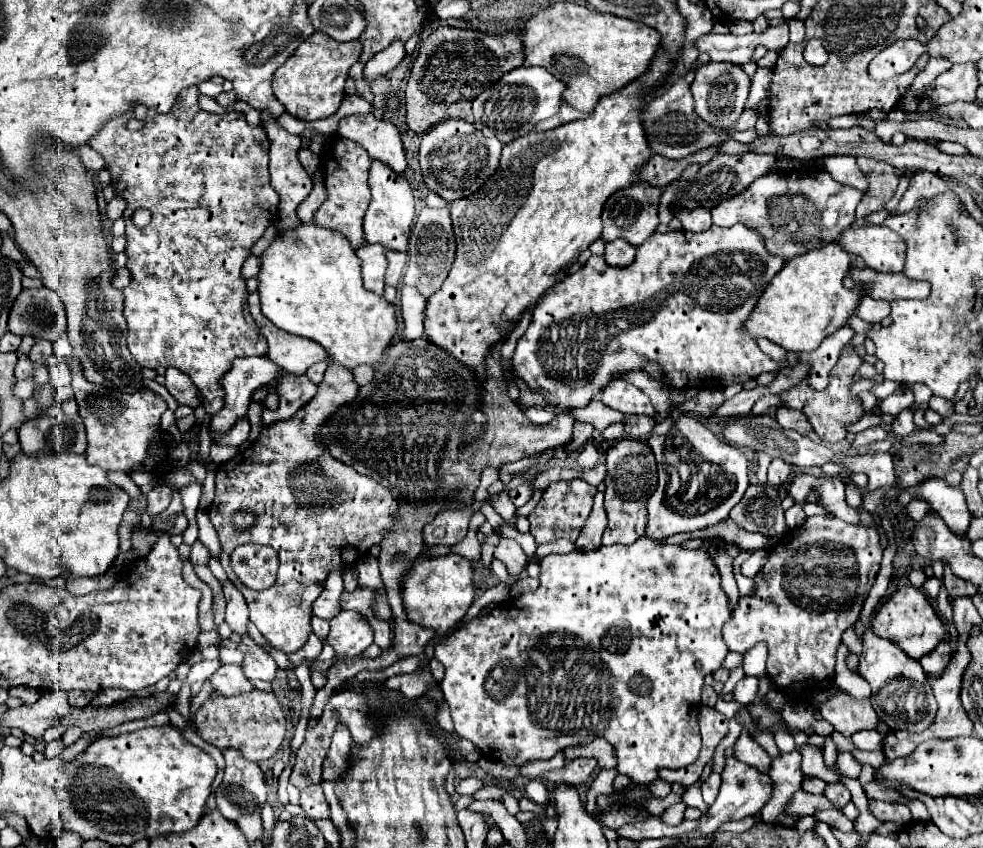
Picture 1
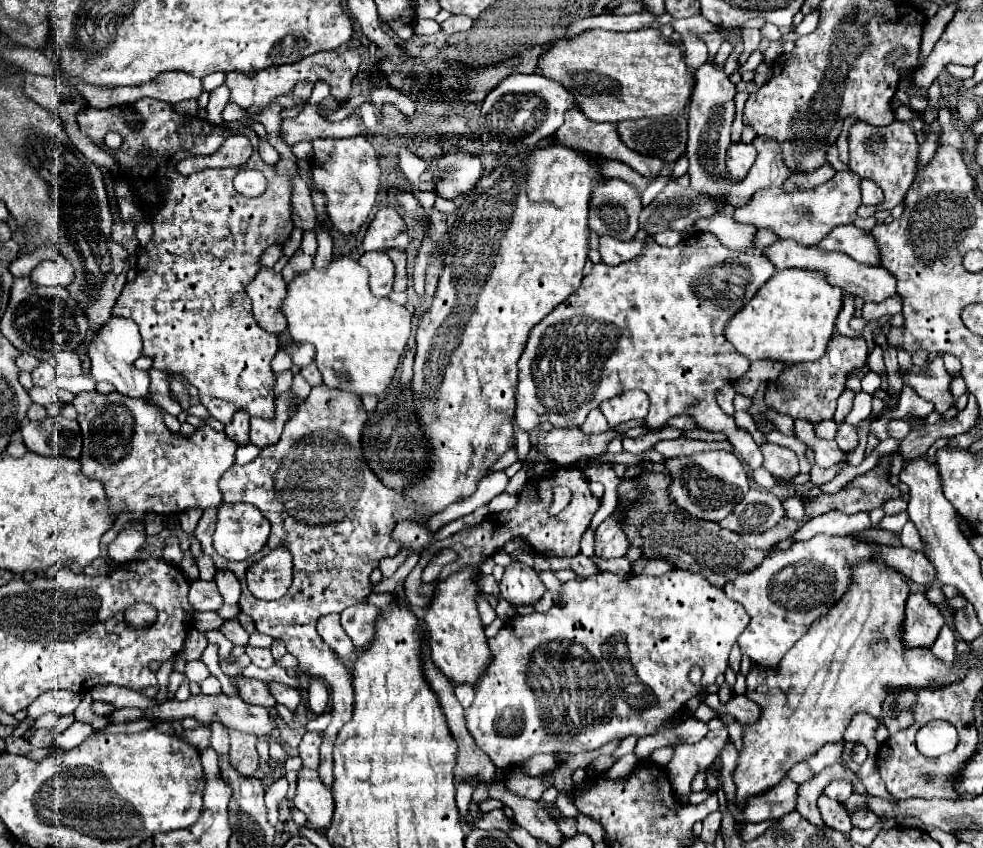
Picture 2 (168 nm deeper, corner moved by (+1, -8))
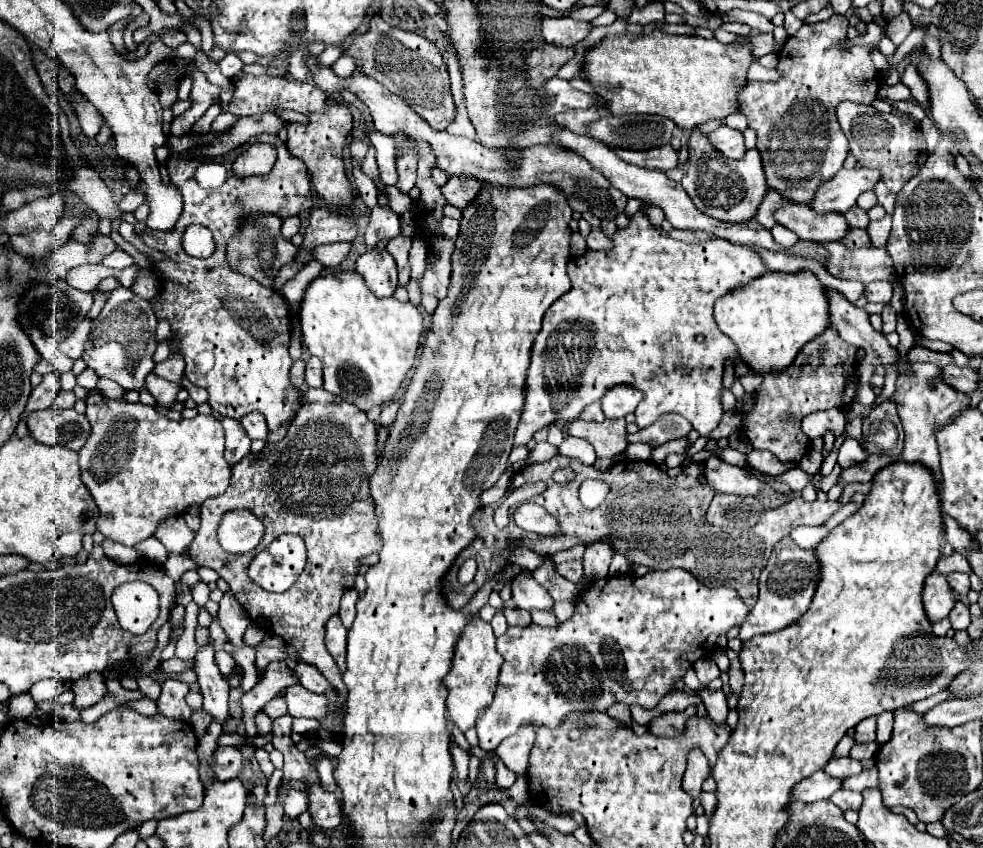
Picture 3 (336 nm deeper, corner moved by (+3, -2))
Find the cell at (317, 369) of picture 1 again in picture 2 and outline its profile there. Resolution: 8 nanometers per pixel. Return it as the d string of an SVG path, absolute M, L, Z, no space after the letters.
M310 363L308 367L304 367L302 371L300 371L300 375L312 385L312 387L316 387L316 385L322 385L322 375L318 373L318 367L314 365L314 363Z

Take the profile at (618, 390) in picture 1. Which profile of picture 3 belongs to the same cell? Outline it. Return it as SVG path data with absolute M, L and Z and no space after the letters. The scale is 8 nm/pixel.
M616 385L606 391L602 397L602 411L608 419L622 419L628 413L634 413L636 405L642 401L642 393L628 385Z

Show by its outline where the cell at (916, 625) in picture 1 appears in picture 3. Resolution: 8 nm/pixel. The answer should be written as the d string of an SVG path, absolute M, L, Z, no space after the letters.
M936 571L926 579L922 599L924 599L926 615L932 623L948 617L948 613L952 611L952 607L956 603L956 597L952 593L952 587L950 587L946 575L936 573Z

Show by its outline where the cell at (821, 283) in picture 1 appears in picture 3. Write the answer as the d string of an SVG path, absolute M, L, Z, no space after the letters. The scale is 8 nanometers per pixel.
M768 271L766 275L760 275L760 279L752 279L752 283L736 287L736 291L720 297L714 305L714 319L720 331L734 341L740 359L754 373L786 371L796 353L810 339L824 333L830 325L828 317L824 287L812 271Z

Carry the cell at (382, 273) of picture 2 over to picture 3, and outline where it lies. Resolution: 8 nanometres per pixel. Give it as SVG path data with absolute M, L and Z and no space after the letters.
M370 249L356 261L356 271L376 297L390 297L398 287L398 273L392 255L386 249Z

